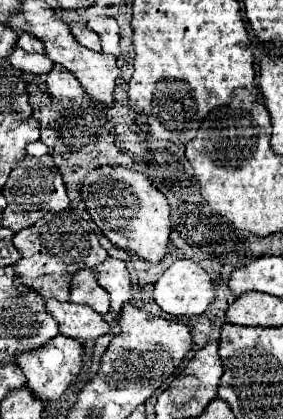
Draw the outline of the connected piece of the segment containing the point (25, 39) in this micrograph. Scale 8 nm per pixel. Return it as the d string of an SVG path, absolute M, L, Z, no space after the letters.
M22 33L16 45L18 45L18 47L22 47L24 51L28 51L28 53L42 53L42 51L44 51L42 41L40 41L40 39L36 39L36 37L32 37L30 33Z

